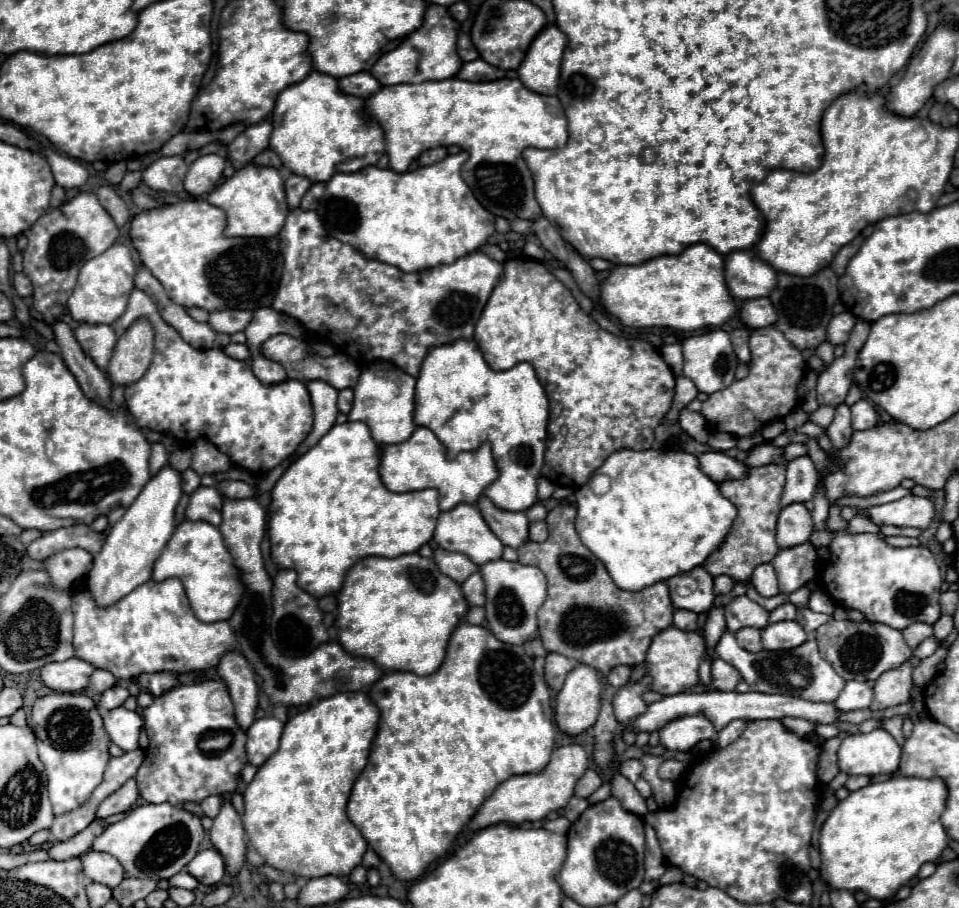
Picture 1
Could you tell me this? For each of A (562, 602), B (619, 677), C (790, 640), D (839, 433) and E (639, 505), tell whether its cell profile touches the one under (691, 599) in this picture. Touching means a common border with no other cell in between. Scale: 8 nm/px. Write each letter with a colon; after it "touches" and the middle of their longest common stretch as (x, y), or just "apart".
A: touches (669, 595)
B: apart
C: apart
D: apart
E: touches (684, 572)

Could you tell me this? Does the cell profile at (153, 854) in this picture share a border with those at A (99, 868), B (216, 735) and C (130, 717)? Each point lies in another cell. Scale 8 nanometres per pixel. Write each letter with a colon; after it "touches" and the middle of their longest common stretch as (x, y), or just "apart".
A: touches (114, 857)
B: touches (166, 802)
C: apart

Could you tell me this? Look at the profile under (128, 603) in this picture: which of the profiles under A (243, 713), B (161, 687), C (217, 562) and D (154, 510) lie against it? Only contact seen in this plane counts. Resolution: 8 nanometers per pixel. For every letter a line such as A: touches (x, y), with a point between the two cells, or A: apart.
A: touches (223, 654)
B: touches (157, 672)
C: touches (188, 599)
D: touches (114, 602)

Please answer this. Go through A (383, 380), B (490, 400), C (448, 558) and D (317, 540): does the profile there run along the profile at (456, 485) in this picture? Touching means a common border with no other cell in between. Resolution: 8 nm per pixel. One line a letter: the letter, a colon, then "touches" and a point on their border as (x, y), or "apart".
A: touches (400, 442)
B: touches (492, 457)
C: apart
D: touches (407, 491)

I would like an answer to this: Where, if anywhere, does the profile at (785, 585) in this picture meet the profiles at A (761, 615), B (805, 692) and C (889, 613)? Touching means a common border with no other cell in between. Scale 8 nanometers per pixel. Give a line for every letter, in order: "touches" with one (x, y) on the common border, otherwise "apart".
A: apart
B: apart
C: touches (816, 570)

